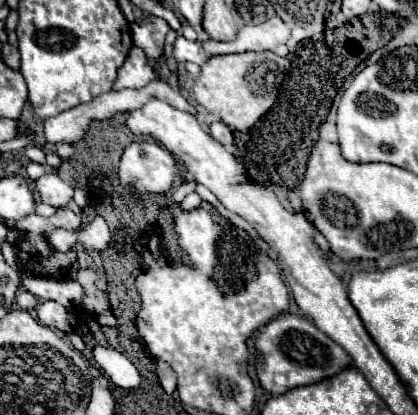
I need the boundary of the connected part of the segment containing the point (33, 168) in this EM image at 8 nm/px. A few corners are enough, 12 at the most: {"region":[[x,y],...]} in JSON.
{"region":[[28,163],[28,177],[36,181],[46,173],[58,173],[46,163]]}

